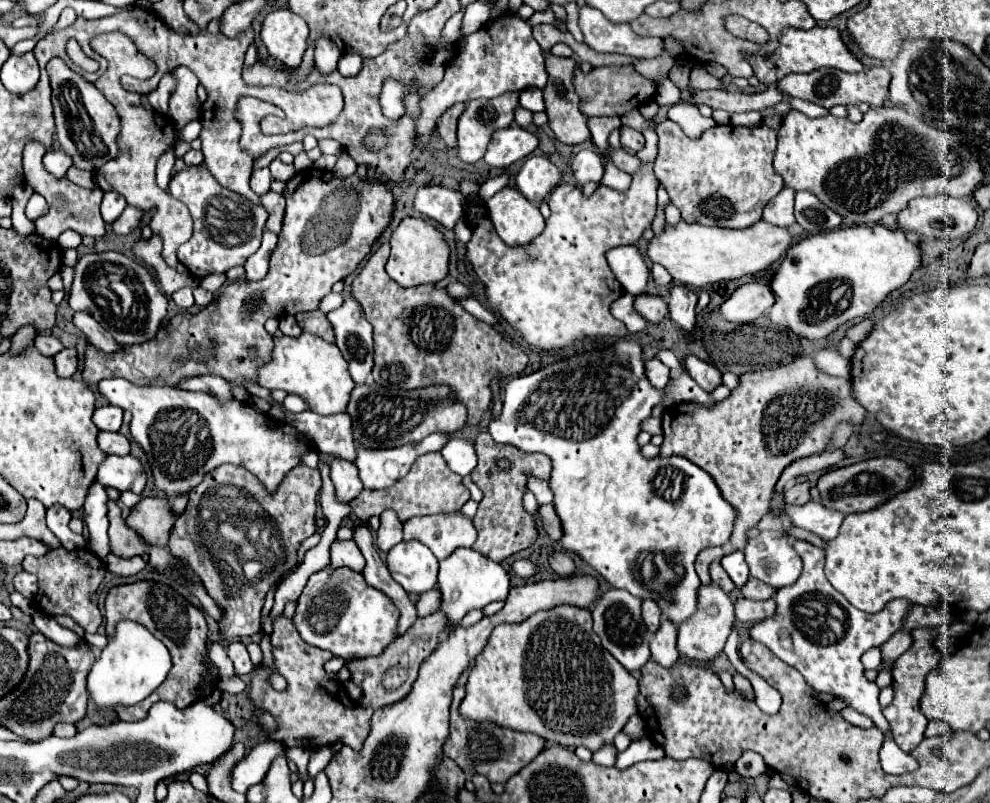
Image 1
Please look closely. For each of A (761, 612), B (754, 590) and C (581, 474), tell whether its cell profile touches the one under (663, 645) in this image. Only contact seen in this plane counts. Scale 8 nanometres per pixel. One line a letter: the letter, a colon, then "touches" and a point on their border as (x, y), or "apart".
A: apart
B: apart
C: touches (670, 619)

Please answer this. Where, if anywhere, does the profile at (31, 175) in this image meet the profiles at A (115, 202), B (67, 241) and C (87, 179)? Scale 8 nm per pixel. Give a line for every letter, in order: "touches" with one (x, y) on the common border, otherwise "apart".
A: touches (100, 211)
B: touches (69, 229)
C: touches (78, 184)

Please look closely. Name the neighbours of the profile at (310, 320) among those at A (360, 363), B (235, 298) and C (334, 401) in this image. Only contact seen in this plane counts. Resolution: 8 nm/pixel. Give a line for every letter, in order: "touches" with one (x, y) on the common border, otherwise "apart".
A: touches (332, 327)
B: touches (305, 311)
C: touches (319, 336)

